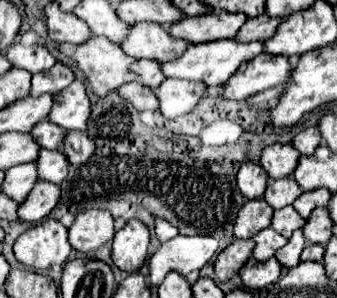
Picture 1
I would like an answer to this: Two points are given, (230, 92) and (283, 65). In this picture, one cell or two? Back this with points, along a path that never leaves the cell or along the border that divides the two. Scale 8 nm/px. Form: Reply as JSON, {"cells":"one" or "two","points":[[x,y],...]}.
{"cells":"one","points":[[246,86]]}

